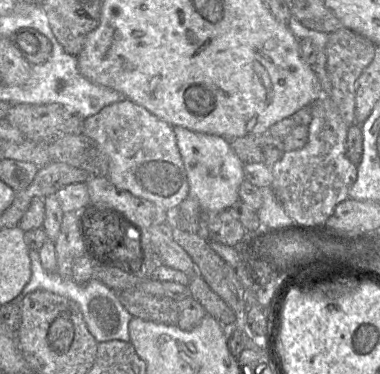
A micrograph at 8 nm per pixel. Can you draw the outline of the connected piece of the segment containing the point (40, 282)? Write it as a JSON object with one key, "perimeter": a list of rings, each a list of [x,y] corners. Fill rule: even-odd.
{"perimeter":[[[30,249],[29,256],[31,260],[31,277],[17,298],[25,297],[37,290],[45,290],[64,296],[78,305],[87,329],[97,343],[111,340],[130,342],[128,326],[133,316],[121,304],[117,292],[108,288],[98,279],[92,278],[88,283],[80,285],[72,278],[63,278],[56,272],[50,273],[46,271],[41,264],[38,251],[36,250]]]}

